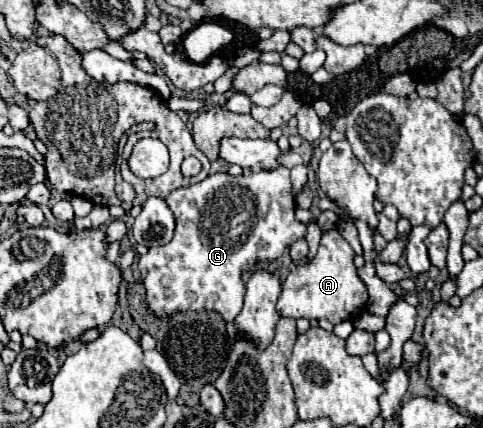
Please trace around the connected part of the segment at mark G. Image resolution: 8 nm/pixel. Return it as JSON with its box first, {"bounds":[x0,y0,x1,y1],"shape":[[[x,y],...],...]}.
{"bounds":[139,167,307,323],"shape":[[[287,167],[239,177],[229,173],[213,173],[197,185],[171,191],[167,205],[171,207],[177,221],[171,243],[163,247],[151,247],[145,255],[139,257],[139,273],[147,291],[147,309],[155,317],[169,319],[173,313],[181,311],[213,309],[221,313],[227,323],[231,323],[243,307],[245,283],[241,275],[251,271],[259,261],[271,263],[279,259],[293,241],[303,239],[307,233],[307,225],[295,219],[297,205]]]}

